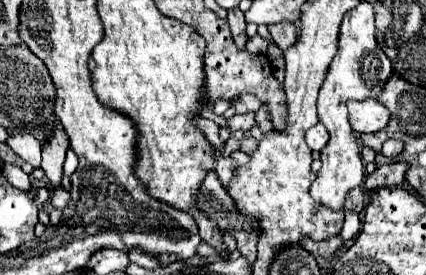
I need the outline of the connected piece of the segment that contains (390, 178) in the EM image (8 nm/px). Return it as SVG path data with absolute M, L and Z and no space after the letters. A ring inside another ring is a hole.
M394 162L388 166L380 166L366 176L366 188L376 190L382 186L400 186L404 184L404 176L408 168L410 168L408 162Z

